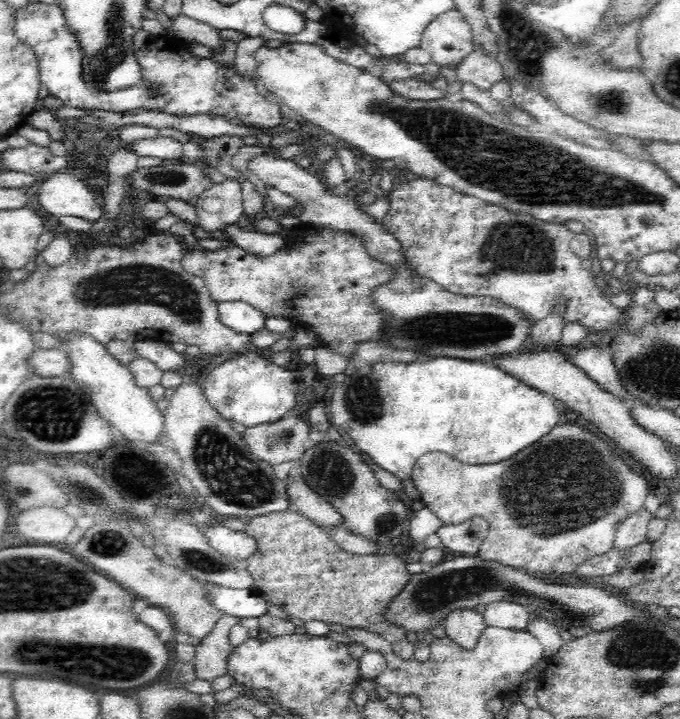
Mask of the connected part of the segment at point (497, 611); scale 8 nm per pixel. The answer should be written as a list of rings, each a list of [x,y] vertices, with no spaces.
[[[500,600],[486,605],[483,612],[487,626],[526,631],[533,614],[527,607],[515,602]]]

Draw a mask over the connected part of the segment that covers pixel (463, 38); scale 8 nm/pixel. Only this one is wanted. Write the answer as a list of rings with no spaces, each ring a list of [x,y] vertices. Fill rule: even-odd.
[[[450,8],[432,20],[423,31],[419,47],[431,54],[431,60],[439,66],[461,62],[472,52],[472,34],[470,26],[456,8]]]

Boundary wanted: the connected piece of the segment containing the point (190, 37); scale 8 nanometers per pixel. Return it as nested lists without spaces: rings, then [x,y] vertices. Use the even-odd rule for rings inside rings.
[[[180,12],[176,18],[170,19],[170,26],[166,28],[166,37],[185,42],[197,42],[208,46],[214,52],[222,50],[222,38],[219,32],[212,29],[208,24],[196,21],[190,16]]]

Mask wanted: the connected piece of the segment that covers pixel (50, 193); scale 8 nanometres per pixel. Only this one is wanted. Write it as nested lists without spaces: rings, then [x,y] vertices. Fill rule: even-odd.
[[[66,171],[49,175],[42,182],[35,198],[38,206],[50,212],[48,215],[57,217],[75,216],[95,223],[102,216],[103,212],[100,205],[98,205],[98,199],[94,198],[94,192],[84,184],[84,181]]]

